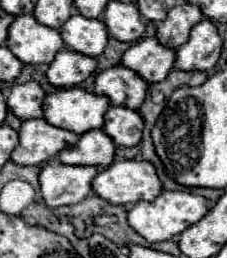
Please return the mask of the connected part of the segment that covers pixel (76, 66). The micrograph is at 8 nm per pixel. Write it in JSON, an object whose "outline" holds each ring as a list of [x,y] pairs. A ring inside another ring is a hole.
{"outline":[[[60,50],[46,70],[46,80],[54,88],[70,88],[84,82],[96,68],[96,60],[78,52]]]}

